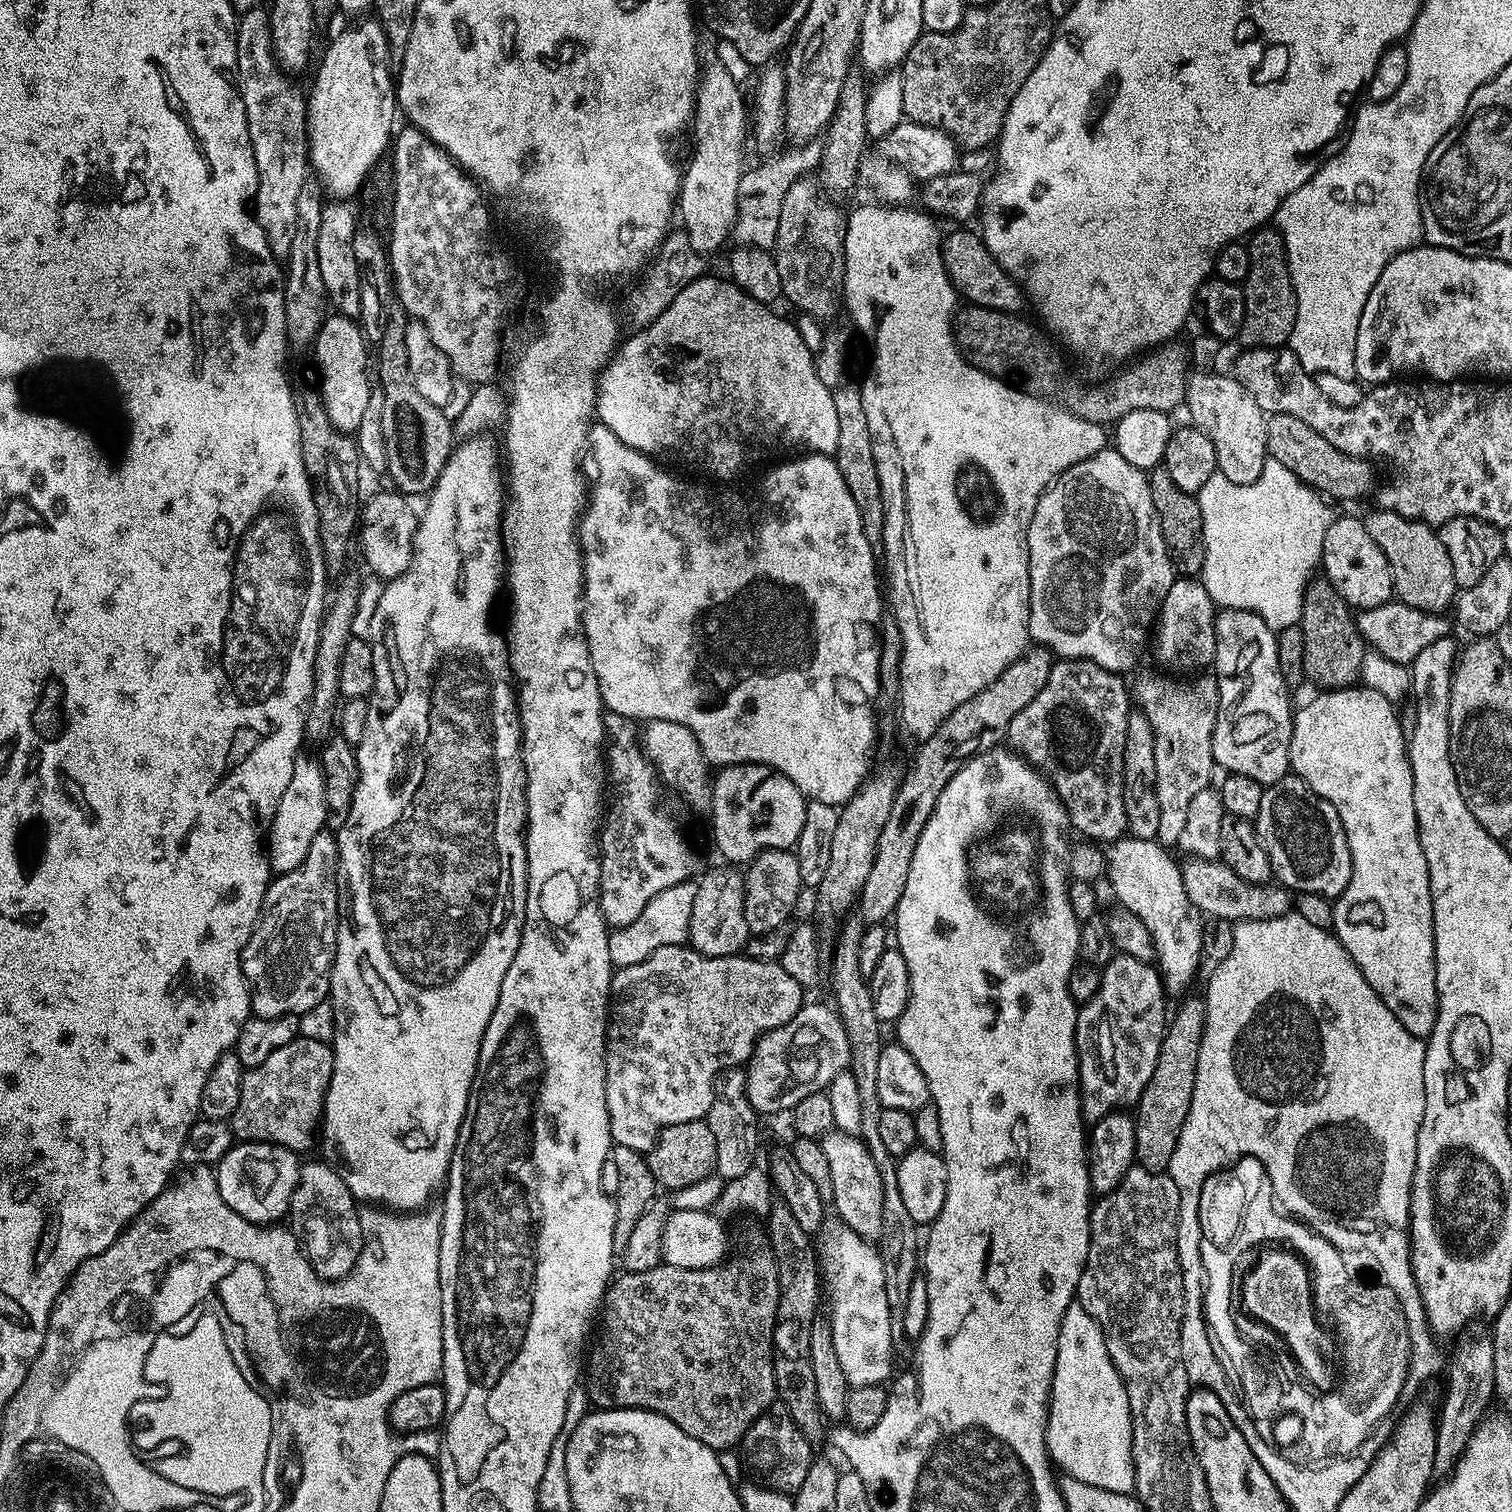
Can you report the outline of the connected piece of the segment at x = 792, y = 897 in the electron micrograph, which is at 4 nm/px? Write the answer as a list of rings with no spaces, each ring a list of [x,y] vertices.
[[[771,848],[768,852],[759,852],[747,865],[744,877],[744,913],[746,926],[752,936],[764,936],[785,927],[784,923],[792,916],[792,907],[802,893],[798,858],[795,851]]]

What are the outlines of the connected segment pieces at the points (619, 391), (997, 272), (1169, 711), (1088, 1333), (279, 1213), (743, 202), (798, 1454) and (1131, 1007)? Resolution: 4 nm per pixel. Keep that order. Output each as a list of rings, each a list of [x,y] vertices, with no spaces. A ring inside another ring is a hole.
[[[701,275],[700,279],[689,282],[650,322],[650,326],[641,328],[631,333],[632,337],[625,339],[617,347],[608,365],[598,377],[596,386],[596,416],[599,423],[605,424],[612,433],[626,446],[638,450],[643,456],[661,458],[669,456],[672,460],[681,460],[708,476],[713,476],[716,482],[732,482],[732,479],[744,468],[747,460],[752,460],[756,455],[768,456],[771,452],[792,452],[788,454],[832,454],[838,446],[838,414],[834,411],[834,398],[832,389],[823,376],[816,372],[814,353],[808,349],[806,342],[802,342],[802,334],[796,329],[791,319],[783,320],[776,312],[771,312],[771,307],[765,306],[760,301],[748,296],[731,279],[719,280],[716,276]]]
[[[960,226],[957,232],[952,232],[943,237],[944,269],[948,271],[948,277],[957,293],[964,296],[969,305],[978,308],[993,308],[999,312],[1013,314],[1023,313],[1026,305],[1026,293],[1023,287],[1013,278],[990,254],[990,250],[984,245],[983,235],[979,231],[967,232],[967,227]]]
[[[1148,672],[1145,676],[1137,678],[1136,688],[1134,684],[1134,700],[1135,703],[1136,700],[1140,703],[1137,704],[1139,711],[1144,712],[1146,718],[1150,718],[1150,726],[1154,730],[1156,793],[1160,811],[1156,840],[1165,846],[1176,846],[1182,838],[1182,829],[1186,827],[1186,810],[1190,806],[1190,801],[1194,799],[1194,794],[1213,783],[1212,739],[1220,709],[1220,691],[1215,679],[1208,674],[1200,674],[1195,678],[1177,678],[1172,674],[1156,672]]]
[[[1079,1302],[1071,1304],[1062,1318],[1044,1441],[1053,1465],[1078,1482],[1115,1492],[1131,1493],[1135,1489],[1132,1415],[1126,1386],[1106,1350],[1102,1326]]]
[[[236,1142],[215,1165],[216,1185],[222,1202],[251,1224],[272,1226],[288,1216],[288,1207],[300,1180],[302,1160],[297,1153],[274,1150],[270,1144]]]
[[[820,136],[803,141],[793,145],[794,148],[782,156],[777,155],[772,158],[774,160],[744,172],[739,180],[738,210],[732,235],[739,245],[765,250],[775,247],[786,194],[801,176],[813,173],[819,167],[821,158],[824,157],[825,143],[825,139]]]
[[[765,1414],[759,1416],[748,1427],[742,1441],[744,1456],[748,1459],[748,1464],[757,1472],[759,1479],[775,1492],[794,1494],[798,1486],[802,1486],[802,1481],[806,1478],[806,1473],[810,1470],[814,1459],[813,1441],[806,1439],[802,1430],[786,1414],[772,1416]]]
[[[1116,954],[1108,964],[1103,965],[1098,994],[1094,994],[1094,998],[1090,998],[1085,1004],[1079,1005],[1076,1013],[1080,1111],[1085,1121],[1095,1122],[1111,1112],[1131,1109],[1140,1100],[1142,1090],[1146,1090],[1146,1082],[1150,1082],[1150,1074],[1154,1074],[1158,1050],[1162,1046],[1166,1021],[1170,1016],[1170,1007],[1168,1008],[1164,999],[1166,993],[1163,979],[1152,964],[1138,962],[1138,958]]]

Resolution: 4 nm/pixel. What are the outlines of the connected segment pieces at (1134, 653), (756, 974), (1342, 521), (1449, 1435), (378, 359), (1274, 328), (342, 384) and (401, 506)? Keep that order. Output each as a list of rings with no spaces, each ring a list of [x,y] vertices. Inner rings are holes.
[[[1109,446],[1103,448],[1098,454],[1094,454],[1090,458],[1086,458],[1082,462],[1078,462],[1074,466],[1067,468],[1065,472],[1061,473],[1056,478],[1056,481],[1049,486],[1049,488],[1038,498],[1038,504],[1034,510],[1034,516],[1031,518],[1030,526],[1028,527],[1028,566],[1030,578],[1030,622],[1028,623],[1028,635],[1039,647],[1048,648],[1052,651],[1053,657],[1063,658],[1066,660],[1089,660],[1098,666],[1102,666],[1111,672],[1119,672],[1121,674],[1128,674],[1128,671],[1135,666],[1140,660],[1140,655],[1144,652],[1144,643],[1149,643],[1150,633],[1153,631],[1156,617],[1160,611],[1160,603],[1166,598],[1166,590],[1170,590],[1172,581],[1174,579],[1174,569],[1172,560],[1168,556],[1168,547],[1162,538],[1162,530],[1158,526],[1158,514],[1154,510],[1154,498],[1150,498],[1150,486],[1148,485],[1148,472],[1138,466],[1130,466],[1130,462],[1126,462],[1126,458],[1122,458],[1122,454],[1118,454],[1115,447]]]
[[[671,944],[662,946],[650,953],[645,960],[637,964],[617,967],[612,974],[612,994],[608,1009],[608,1037],[604,1039],[604,1061],[606,1062],[606,1110],[610,1118],[610,1134],[613,1145],[621,1144],[630,1150],[647,1154],[660,1138],[660,1131],[682,1122],[703,1120],[708,1115],[714,1095],[714,1085],[720,1075],[728,1068],[740,1068],[747,1065],[760,1037],[778,1026],[786,1026],[794,1014],[806,1003],[805,989],[801,988],[790,974],[786,974],[783,963],[775,960],[753,960],[747,954],[735,956],[704,956],[691,946]]]
[[[1337,515],[1326,530],[1320,562],[1323,575],[1353,609],[1382,606],[1393,599],[1392,575],[1386,554],[1382,554],[1378,542],[1370,538],[1363,519]]]
[[[1491,1335],[1468,1336],[1465,1340],[1457,1339],[1455,1341],[1456,1349],[1452,1352],[1452,1357],[1447,1357],[1446,1368],[1448,1364],[1448,1389],[1444,1392],[1444,1405],[1438,1408],[1438,1419],[1436,1421],[1436,1449],[1434,1450],[1434,1469],[1437,1473],[1447,1474],[1455,1466],[1456,1460],[1464,1453],[1464,1447],[1468,1444],[1468,1439],[1472,1436],[1477,1424],[1481,1423],[1480,1414],[1484,1406],[1493,1401],[1496,1390],[1494,1382],[1494,1346],[1492,1345]]]
[[[400,314],[400,317],[389,319],[384,327],[384,334],[378,342],[374,352],[374,376],[382,390],[382,438],[386,442],[386,462],[388,463],[387,479],[393,480],[395,487],[409,497],[431,492],[436,485],[437,478],[442,474],[446,462],[452,456],[454,447],[454,424],[448,420],[443,408],[434,406],[434,402],[426,402],[422,394],[414,386],[414,378],[410,378],[410,361],[406,355],[406,326],[409,317]]]
[[[1265,226],[1253,233],[1247,241],[1250,262],[1250,274],[1243,282],[1246,314],[1242,322],[1242,330],[1238,337],[1244,348],[1279,348],[1287,345],[1296,321],[1296,291],[1292,285],[1292,276],[1288,273],[1288,262],[1284,254],[1284,239],[1275,227]]]
[[[329,314],[324,319],[314,341],[316,348],[316,372],[320,375],[318,391],[326,406],[330,422],[338,430],[354,434],[366,414],[370,392],[374,385],[370,379],[370,347],[363,327],[353,317]]]
[[[391,491],[380,492],[377,496],[372,496],[369,500],[367,497],[363,501],[358,528],[360,552],[364,555],[369,570],[372,571],[369,573],[384,572],[383,579],[385,581],[398,578],[410,566],[412,543],[418,523],[417,513],[415,511],[412,513],[411,506],[407,504],[409,501],[399,491]]]

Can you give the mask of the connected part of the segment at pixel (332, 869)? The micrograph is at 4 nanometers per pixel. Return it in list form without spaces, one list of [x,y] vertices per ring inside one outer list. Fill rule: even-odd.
[[[325,830],[314,834],[306,862],[302,862],[298,870],[281,872],[269,883],[260,921],[246,942],[242,957],[255,1015],[262,1018],[299,1016],[329,999],[328,978],[336,947],[341,880],[336,838]]]

